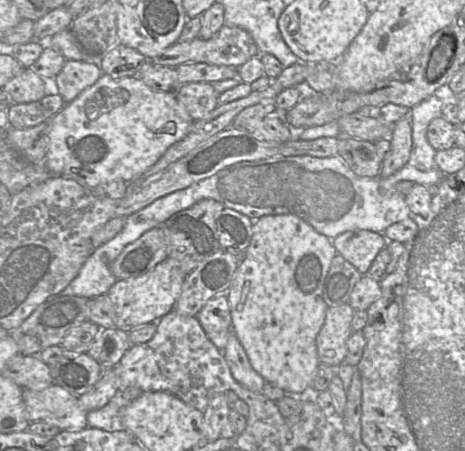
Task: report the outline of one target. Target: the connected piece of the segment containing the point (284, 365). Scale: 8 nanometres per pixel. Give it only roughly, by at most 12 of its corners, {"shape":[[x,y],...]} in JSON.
{"shape":[[253,222],[226,292],[253,369],[306,396],[332,240]]}

